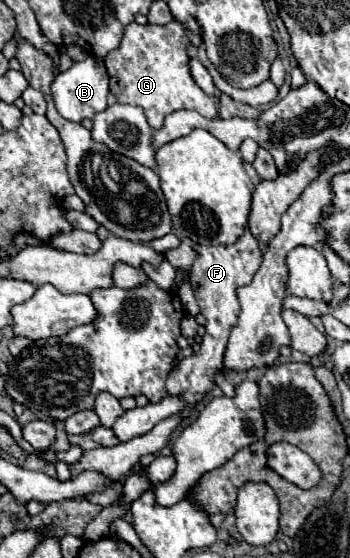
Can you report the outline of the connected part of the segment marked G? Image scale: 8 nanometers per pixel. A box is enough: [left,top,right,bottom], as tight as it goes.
[105,20,217,130]

